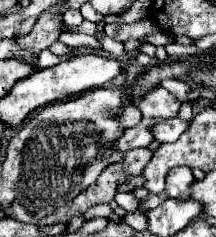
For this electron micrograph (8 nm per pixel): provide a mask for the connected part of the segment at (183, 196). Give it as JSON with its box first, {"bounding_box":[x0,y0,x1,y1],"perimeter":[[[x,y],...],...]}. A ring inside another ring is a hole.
{"bounding_box":[165,166,193,200],"perimeter":[[[179,166],[167,172],[165,178],[165,196],[167,198],[177,198],[177,200],[189,200],[189,186],[193,184],[193,174],[191,168]]]}

